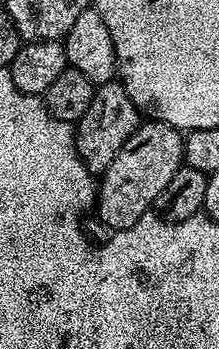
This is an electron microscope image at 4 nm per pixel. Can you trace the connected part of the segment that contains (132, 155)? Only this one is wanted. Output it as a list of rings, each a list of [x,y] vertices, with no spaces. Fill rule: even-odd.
[[[146,120],[126,141],[122,151],[112,160],[112,164],[101,175],[100,189],[96,194],[98,218],[111,231],[126,230],[132,224],[143,221],[146,209],[158,201],[160,192],[168,188],[168,180],[184,164],[184,134],[174,126],[163,122]]]

